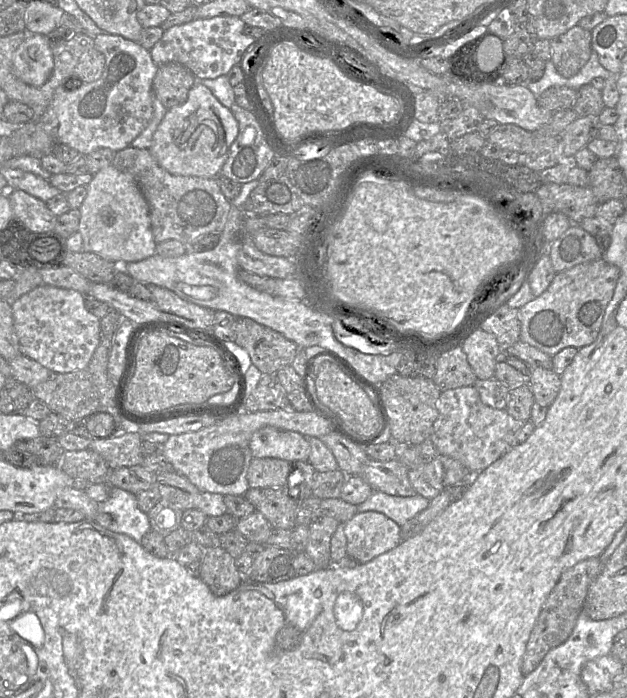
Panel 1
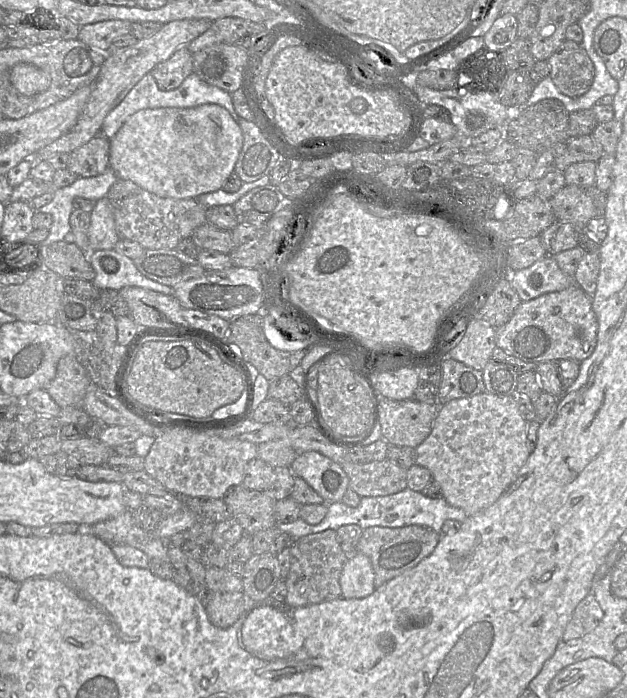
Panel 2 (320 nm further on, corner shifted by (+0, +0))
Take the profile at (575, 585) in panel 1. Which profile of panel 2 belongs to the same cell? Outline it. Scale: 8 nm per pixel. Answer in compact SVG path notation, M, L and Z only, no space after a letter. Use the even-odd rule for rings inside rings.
M593 592L586 595L576 606L562 636L564 642L578 639L592 632L604 616Z

